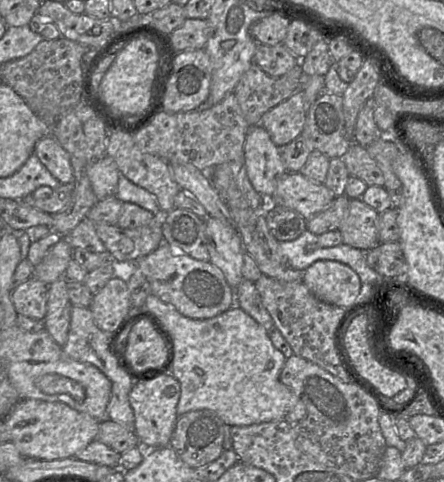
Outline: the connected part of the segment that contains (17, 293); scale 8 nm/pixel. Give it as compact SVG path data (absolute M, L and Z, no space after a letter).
M34 276L12 291L12 301L18 314L43 321L47 313L48 286Z

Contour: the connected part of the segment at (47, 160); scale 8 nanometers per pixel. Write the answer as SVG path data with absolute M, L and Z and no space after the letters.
M52 135L38 140L33 153L61 184L74 183L69 154Z

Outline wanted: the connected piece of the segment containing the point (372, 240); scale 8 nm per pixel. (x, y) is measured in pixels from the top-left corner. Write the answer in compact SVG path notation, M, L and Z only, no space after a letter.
M361 198L350 199L347 214L338 230L344 244L363 251L384 244L379 243L379 213Z

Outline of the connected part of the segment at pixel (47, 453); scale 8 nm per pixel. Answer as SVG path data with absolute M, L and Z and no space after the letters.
M21 399L4 419L10 441L24 458L57 460L75 458L97 437L99 423L90 415L66 404L36 399Z

